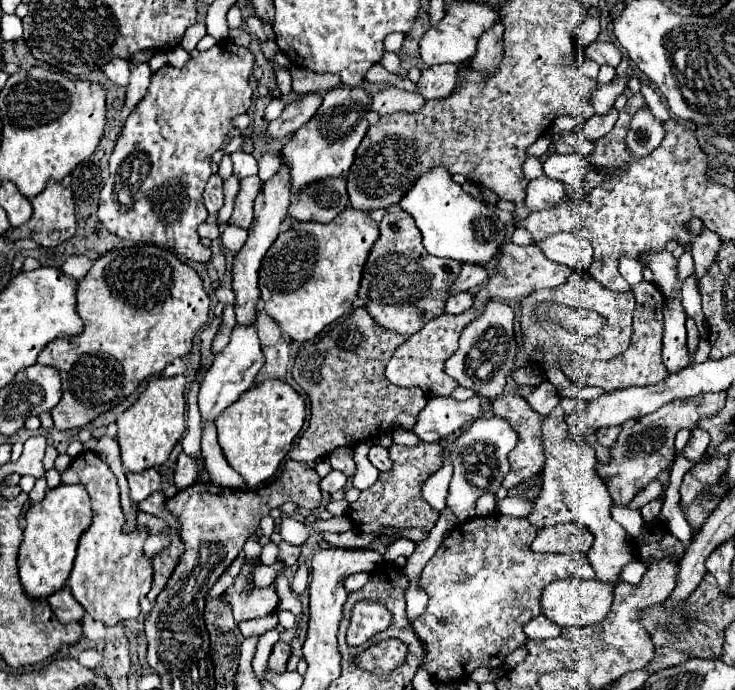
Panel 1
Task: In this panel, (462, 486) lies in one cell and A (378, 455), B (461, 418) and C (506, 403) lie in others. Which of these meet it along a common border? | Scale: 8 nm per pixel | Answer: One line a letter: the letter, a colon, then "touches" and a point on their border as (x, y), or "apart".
A: apart
B: touches (470, 422)
C: touches (513, 448)

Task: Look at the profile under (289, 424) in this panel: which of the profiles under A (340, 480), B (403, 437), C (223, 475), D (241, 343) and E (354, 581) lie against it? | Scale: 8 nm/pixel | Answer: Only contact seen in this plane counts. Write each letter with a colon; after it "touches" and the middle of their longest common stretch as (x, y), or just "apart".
A: apart
B: apart
C: touches (227, 459)
D: touches (234, 401)
E: apart

